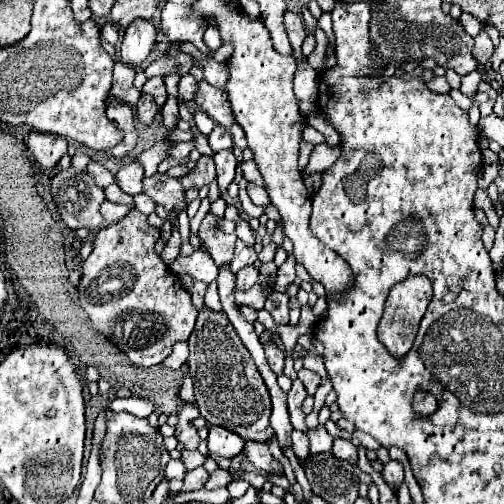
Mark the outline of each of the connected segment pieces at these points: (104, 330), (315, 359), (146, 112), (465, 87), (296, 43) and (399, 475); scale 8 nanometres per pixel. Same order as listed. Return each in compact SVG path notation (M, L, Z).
M131 208L125 218L107 228L101 228L95 234L93 252L83 262L83 274L77 286L79 304L91 318L93 326L101 334L105 334L131 360L131 364L141 368L159 364L171 352L171 346L175 342L187 340L197 318L197 310L191 304L191 294L153 250L159 236L159 228L149 226L145 214L141 214L137 208Z
M309 352L309 354L303 358L303 364L305 364L309 370L313 370L315 374L321 376L321 384L327 380L327 372L325 372L325 366L323 366L323 360L321 360L319 354Z
M143 96L141 102L137 104L137 120L141 122L141 126L151 126L153 120L155 120L155 114L157 114L157 108L153 104L153 100L149 96Z
M473 70L473 72L469 72L469 74L463 76L463 80L461 80L461 88L459 88L459 90L461 90L465 96L473 98L473 96L477 94L477 86L479 86L479 82L481 82L481 74L479 74L477 70Z
M285 12L285 28L287 28L287 34L289 34L289 40L291 40L291 46L295 50L295 56L301 56L301 44L307 36L305 32L305 26L301 22L301 18L295 14L295 12Z
M389 460L389 462L385 464L381 476L383 476L383 480L389 484L389 488L397 494L399 488L401 488L401 484L403 484L403 466L401 466L399 462L395 462L395 460Z

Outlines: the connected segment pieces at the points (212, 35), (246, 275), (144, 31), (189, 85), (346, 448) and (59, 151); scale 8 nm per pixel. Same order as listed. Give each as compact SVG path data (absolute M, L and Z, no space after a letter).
M209 26L209 28L205 30L205 34L203 34L203 40L213 51L218 50L223 44L218 30L213 28L213 26Z
M247 266L247 268L241 268L237 272L237 282L235 282L235 288L245 292L249 290L255 282L257 282L257 276L259 276L259 270L255 266Z
M135 20L127 30L121 42L119 58L127 66L141 66L155 44L155 26L147 20Z
M185 74L181 76L179 80L179 102L187 102L187 100L193 100L193 92L195 92L195 78L191 74Z
M335 438L331 452L333 452L337 458L347 460L347 462L351 462L351 464L357 460L357 448L355 448L349 440L343 440L343 438Z
M31 132L27 146L43 170L55 168L57 162L61 160L61 156L67 154L67 140L63 140L59 136L47 136L47 134Z

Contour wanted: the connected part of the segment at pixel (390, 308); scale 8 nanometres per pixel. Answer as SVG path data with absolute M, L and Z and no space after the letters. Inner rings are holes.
M423 274L409 276L405 280L397 282L391 289L377 328L377 336L395 358L401 358L401 356L405 356L407 350L411 350L415 334L419 330L419 322L421 322L421 318L423 318L423 314L425 314L425 310L427 310L427 306L431 302L431 296L433 296L431 282Z

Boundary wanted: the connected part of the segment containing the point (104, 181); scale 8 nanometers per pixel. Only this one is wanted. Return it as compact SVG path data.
M91 162L87 166L87 172L95 178L95 184L101 186L101 188L105 188L105 186L109 186L113 182L113 174L103 164L99 164L99 162Z

